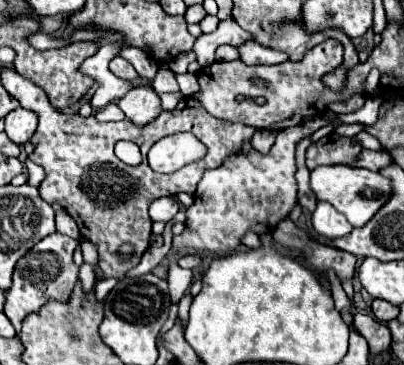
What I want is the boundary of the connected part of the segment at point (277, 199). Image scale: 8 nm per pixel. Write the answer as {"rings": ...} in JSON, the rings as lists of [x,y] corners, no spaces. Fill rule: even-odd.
{"rings":[[[367,98],[365,106],[351,112],[351,114],[335,114],[335,118],[327,116],[327,114],[319,114],[319,118],[307,118],[307,122],[301,122],[299,126],[287,128],[277,132],[277,142],[271,146],[271,150],[267,154],[257,152],[255,148],[249,150],[249,154],[245,154],[243,150],[239,154],[233,154],[231,158],[225,158],[223,164],[219,168],[213,170],[205,170],[197,192],[195,192],[195,202],[187,208],[187,228],[181,236],[173,238],[173,252],[181,250],[181,248],[195,248],[195,250],[209,250],[209,252],[223,252],[229,254],[233,250],[237,250],[241,246],[241,236],[247,230],[253,230],[257,234],[261,232],[271,232],[275,230],[275,226],[279,224],[279,220],[283,220],[285,216],[291,214],[291,210],[297,206],[297,182],[295,182],[295,148],[297,144],[311,136],[315,130],[329,126],[329,124],[365,124],[371,126],[377,120],[377,112],[381,106],[381,98]]]}

